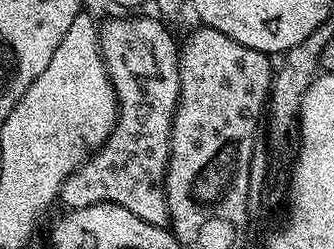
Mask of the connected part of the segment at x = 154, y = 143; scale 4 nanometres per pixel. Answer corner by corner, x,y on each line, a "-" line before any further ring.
119,16
123,17
111,17
99,26
99,50
115,88
119,118
107,142
65,179
58,204
70,211
113,203
133,211
145,223
166,226
169,207
165,179
171,154
171,128
179,102
179,49
158,16

